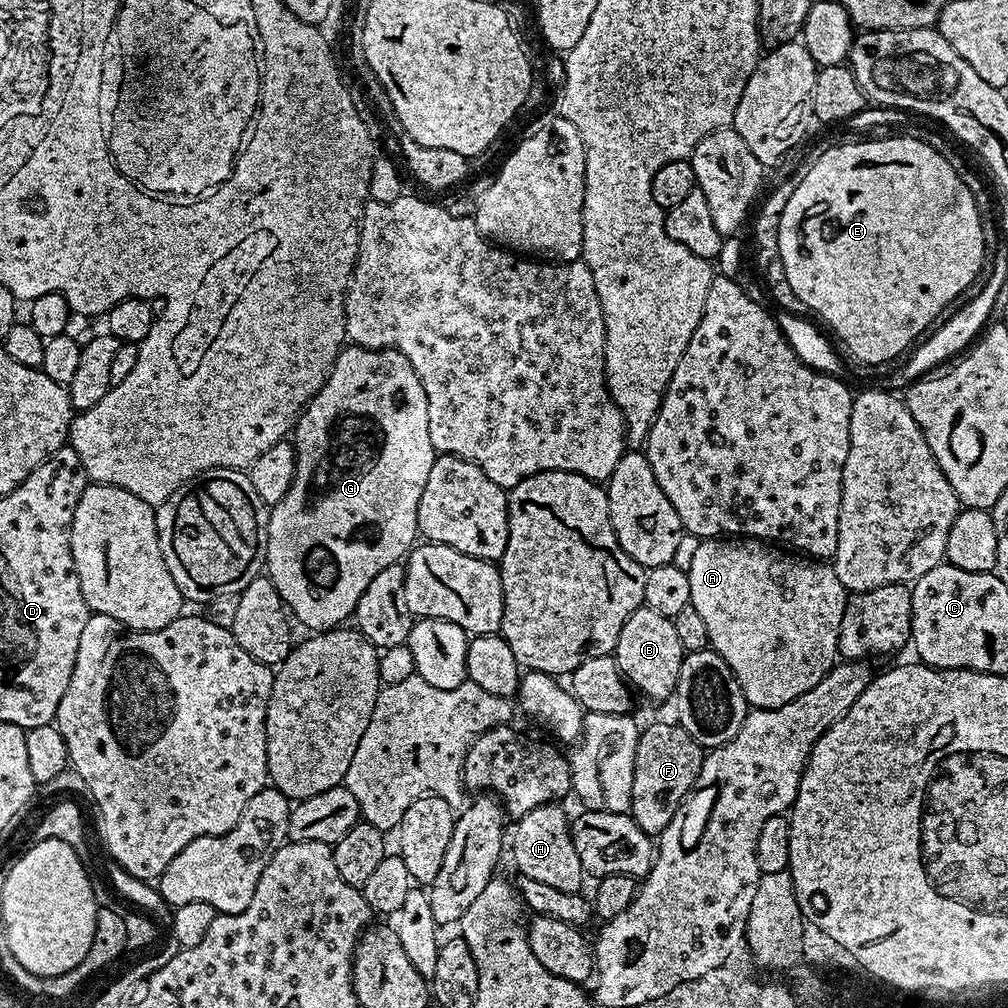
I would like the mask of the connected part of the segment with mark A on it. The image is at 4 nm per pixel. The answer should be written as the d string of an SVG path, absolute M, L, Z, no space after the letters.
M704 538L697 544L700 545L686 563L692 605L706 621L712 651L730 666L749 706L786 706L786 702L794 702L794 698L806 694L806 690L814 690L838 660L846 589L838 582L835 567L816 558L793 554L759 538Z

